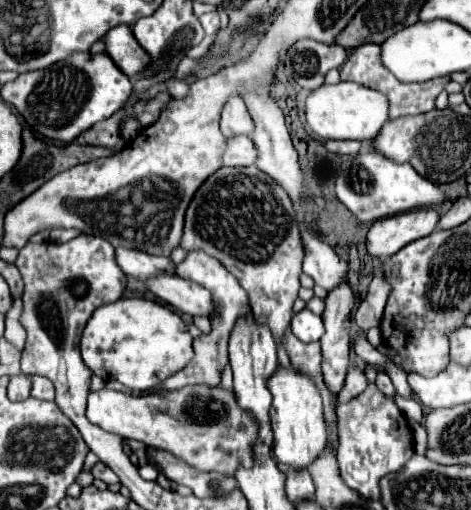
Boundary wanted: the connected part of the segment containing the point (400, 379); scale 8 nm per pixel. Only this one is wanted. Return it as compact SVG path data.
M389 366L389 378L393 380L393 386L395 386L397 394L401 394L403 398L413 398L413 392L409 390L409 384L407 384L407 374L403 374L395 366Z

